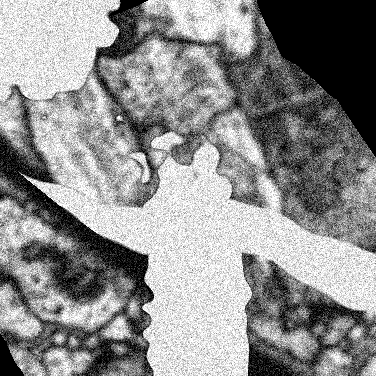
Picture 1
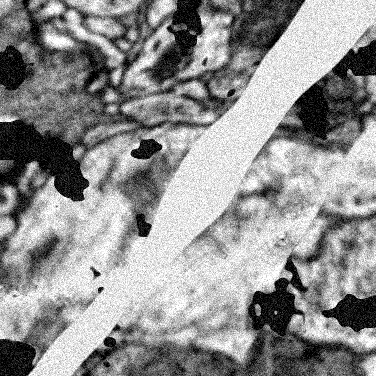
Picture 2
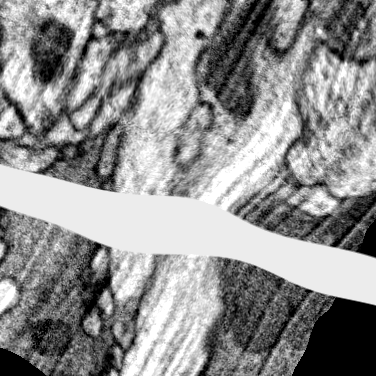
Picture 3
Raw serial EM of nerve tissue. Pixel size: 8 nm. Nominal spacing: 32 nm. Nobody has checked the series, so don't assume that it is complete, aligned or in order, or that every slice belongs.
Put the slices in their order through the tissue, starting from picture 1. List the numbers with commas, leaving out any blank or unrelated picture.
1, 2, 3

